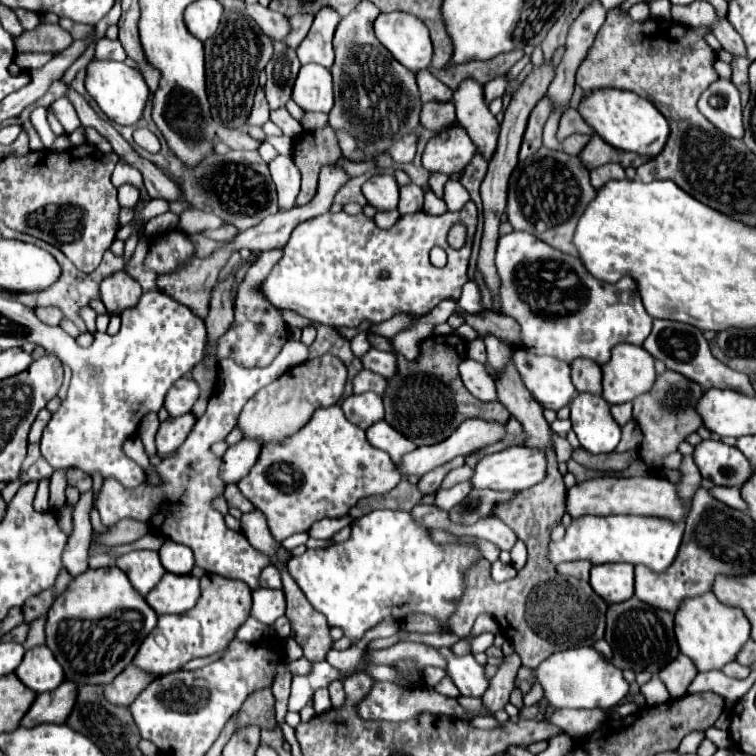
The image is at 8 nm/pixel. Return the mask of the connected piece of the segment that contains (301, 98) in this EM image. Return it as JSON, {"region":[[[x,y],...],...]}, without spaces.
{"region":[[[305,64],[293,86],[291,96],[305,112],[329,112],[333,108],[331,72],[317,64]]]}

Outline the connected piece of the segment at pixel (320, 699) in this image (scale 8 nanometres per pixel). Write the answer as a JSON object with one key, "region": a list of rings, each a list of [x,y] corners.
{"region":[[[319,688],[315,694],[313,694],[313,708],[317,714],[325,714],[331,710],[331,700],[329,700],[329,692],[327,688]]]}

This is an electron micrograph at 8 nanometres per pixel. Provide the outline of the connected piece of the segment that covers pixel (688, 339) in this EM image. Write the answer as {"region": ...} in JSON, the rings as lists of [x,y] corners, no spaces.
{"region":[[[655,320],[651,334],[643,342],[643,348],[653,358],[665,362],[665,366],[669,370],[675,370],[675,372],[687,376],[689,380],[697,382],[703,390],[709,390],[709,388],[727,388],[727,390],[741,392],[745,396],[755,396],[749,378],[743,372],[731,370],[729,366],[725,366],[723,362],[713,358],[713,354],[709,350],[709,344],[703,338],[703,332],[699,328],[695,328],[695,326],[691,326],[691,324],[673,322],[673,320]]]}

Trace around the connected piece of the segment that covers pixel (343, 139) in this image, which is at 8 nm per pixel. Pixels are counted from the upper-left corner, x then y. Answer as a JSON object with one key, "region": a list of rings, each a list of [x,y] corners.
{"region":[[[337,130],[337,138],[339,138],[339,144],[341,144],[343,154],[345,154],[349,160],[359,162],[361,158],[365,158],[365,156],[357,150],[357,142],[355,142],[355,138],[353,138],[351,134],[347,134],[347,132],[343,132],[343,130]]]}

